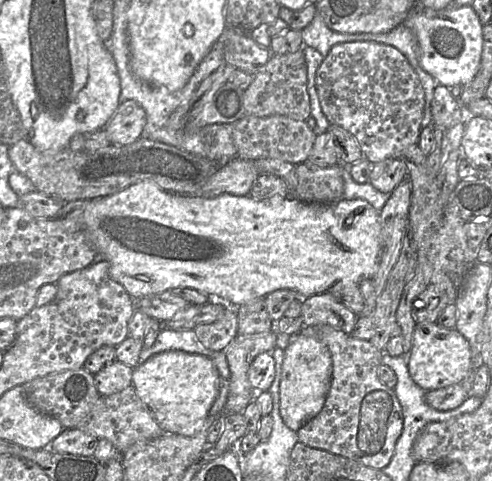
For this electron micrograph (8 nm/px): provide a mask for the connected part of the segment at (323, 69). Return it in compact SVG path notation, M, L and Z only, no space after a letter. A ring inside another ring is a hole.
M373 41L334 45L317 70L316 90L329 123L350 132L357 140L364 158L373 164L398 158L407 147L418 143L424 117L425 93L407 58L393 46Z

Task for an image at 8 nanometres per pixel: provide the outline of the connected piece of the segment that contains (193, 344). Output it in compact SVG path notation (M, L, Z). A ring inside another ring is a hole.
M162 329L155 343L149 348L143 348L139 363L143 363L152 356L166 351L184 351L187 353L212 357L213 350L206 348L197 338L193 330L175 331Z

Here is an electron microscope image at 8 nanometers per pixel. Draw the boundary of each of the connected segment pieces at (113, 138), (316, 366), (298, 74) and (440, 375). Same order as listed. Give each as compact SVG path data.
M129 100L119 105L103 130L111 145L127 145L142 136L146 122L145 110L136 101Z
M298 332L284 350L280 380L280 415L287 427L298 431L323 408L332 381L332 357L328 348L314 337Z
M302 49L284 55L272 55L244 90L243 104L247 116L282 115L306 121L311 116L311 108L307 89L307 65Z
M436 322L416 323L407 363L413 381L423 390L433 391L460 383L465 378L471 365L471 349L455 328L444 328Z

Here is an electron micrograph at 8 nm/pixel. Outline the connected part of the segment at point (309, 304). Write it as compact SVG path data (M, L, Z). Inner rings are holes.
M330 293L302 298L303 327L327 325L350 334L358 316Z

